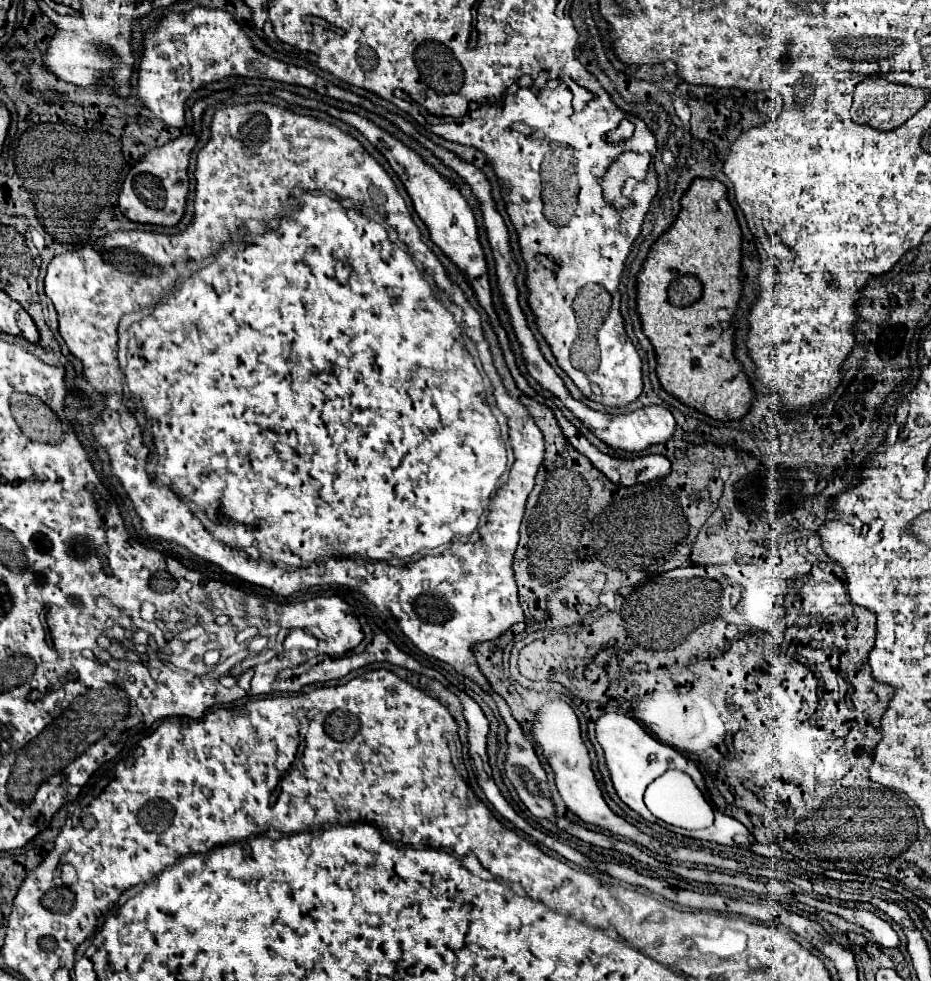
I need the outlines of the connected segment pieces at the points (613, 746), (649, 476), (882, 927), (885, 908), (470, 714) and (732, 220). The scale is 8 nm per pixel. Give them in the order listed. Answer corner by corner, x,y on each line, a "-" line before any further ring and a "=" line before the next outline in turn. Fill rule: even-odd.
607,713
607,715
597,719
597,741
605,751
607,769
611,773
611,781
613,781
613,787
615,787
617,795
621,797
621,801
625,805
629,805
645,821
657,823
657,817
651,815
651,811
645,807
643,793
645,793
647,785
653,779
657,779
659,775
663,775
667,769
679,769
679,771
689,773
691,779
695,781
695,785
699,789
705,789
703,775
691,759
683,757
677,749
673,749
673,747
657,741
655,737
651,737
635,719
623,715
623,713
=
585,437
577,445
577,451
589,457
589,461
617,487
633,487
639,483
651,483
669,475
671,463
663,455
645,455
637,459
615,459
599,453
=
833,905
831,913
837,913
843,919
865,927
867,931
871,931
875,935
875,941
879,945
883,945
883,947
899,947
899,935
895,933
895,929
885,919
877,917
875,913
863,911
863,909
857,909
857,911
855,909
845,909
845,907
839,907
839,905
=
873,899
871,901
877,909
881,909
883,913
887,913
893,921
897,921
897,923
913,923
911,921
911,917
907,915
907,911
905,909
901,909
899,905
893,905
893,903
887,903
887,901
879,901
879,899
=
463,691
457,693
461,703
463,703
463,713
465,719
469,723
468,727
468,741
469,751
473,755
479,755
484,763
489,762
487,754
487,736
489,735
489,719
485,717
485,713
481,711
481,707
=
695,179
681,197
681,211
675,223
651,245
643,269
637,275
637,315
641,329
649,337
657,355
657,377
661,387
683,405
709,415
717,421
741,419
753,399
753,389
733,357
733,315
741,299
741,229
733,207
727,201
727,189
715,179
-
681,275
695,275
703,285
703,295
689,307
675,307
667,299
667,287

